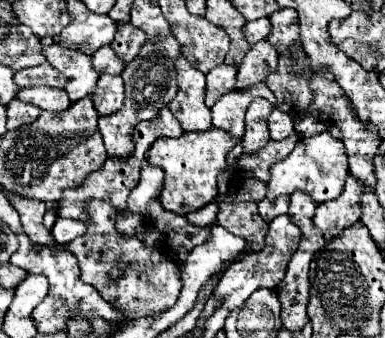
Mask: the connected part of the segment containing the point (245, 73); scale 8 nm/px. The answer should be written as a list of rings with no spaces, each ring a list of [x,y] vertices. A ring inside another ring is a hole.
[[[267,40],[253,44],[251,50],[245,54],[243,62],[239,64],[235,90],[247,90],[259,82],[265,82],[267,76],[277,70],[277,62],[277,50],[271,44],[267,44]]]

